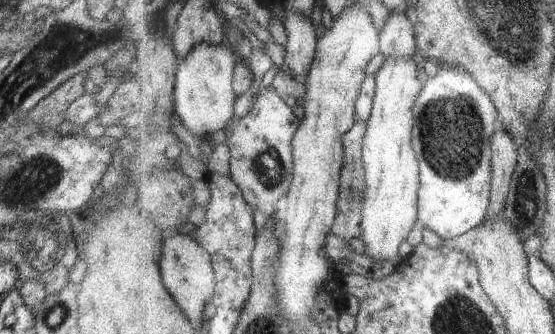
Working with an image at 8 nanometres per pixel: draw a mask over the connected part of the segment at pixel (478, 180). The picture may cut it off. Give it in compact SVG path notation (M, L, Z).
M441 65L439 73L435 77L429 78L426 87L419 96L415 106L416 120L413 141L419 154L421 162L421 187L419 190L419 220L420 225L424 225L442 238L456 238L470 232L485 224L491 211L491 198L493 191L493 139L497 129L501 124L501 114L494 104L494 100L484 87L472 76L471 72L464 70L463 67Z

